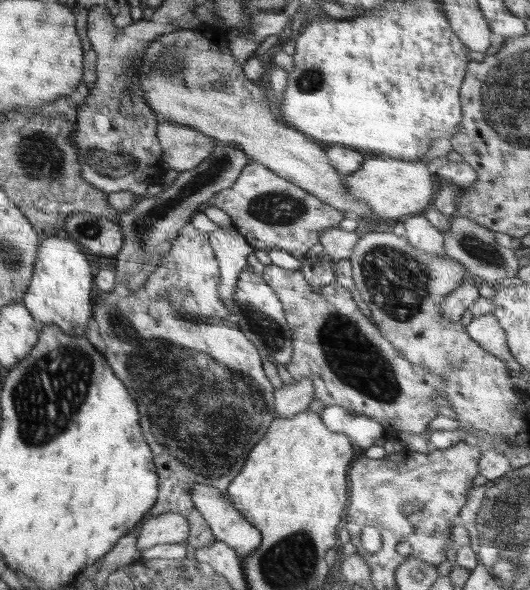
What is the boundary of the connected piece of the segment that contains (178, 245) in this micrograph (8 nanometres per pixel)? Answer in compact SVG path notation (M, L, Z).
M191 220L180 229L179 235L172 243L172 249L162 257L160 265L148 277L143 289L150 300L165 298L178 311L185 312L185 319L210 319L222 321L228 313L228 308L222 302L219 293L219 265L214 250L208 243L208 232L198 231L191 225Z

